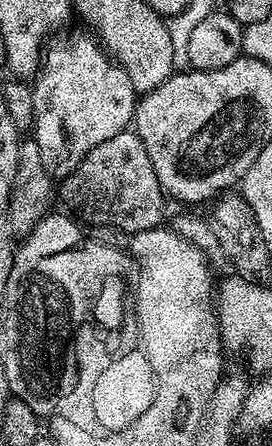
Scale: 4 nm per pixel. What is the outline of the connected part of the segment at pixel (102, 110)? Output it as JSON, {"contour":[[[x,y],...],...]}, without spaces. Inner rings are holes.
{"contour":[[[93,35],[74,36],[55,48],[47,47],[40,71],[32,84],[34,94],[32,139],[40,150],[40,162],[51,178],[65,178],[100,142],[120,134],[133,121],[136,91],[118,61],[104,51]]]}

